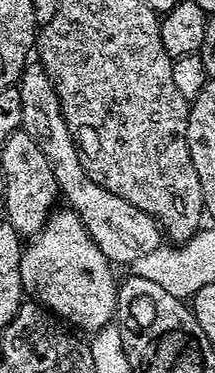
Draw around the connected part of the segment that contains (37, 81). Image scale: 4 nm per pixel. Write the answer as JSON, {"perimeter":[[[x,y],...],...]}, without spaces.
{"perimeter":[[[40,63],[27,64],[17,90],[21,96],[20,127],[26,134],[32,135],[32,141],[43,152],[44,159],[52,168],[59,194],[64,201],[66,199],[65,204],[82,220],[88,235],[92,235],[96,247],[104,251],[110,264],[115,267],[133,266],[134,262],[144,259],[144,255],[149,255],[163,245],[162,226],[155,217],[140,211],[140,207],[132,207],[132,203],[120,199],[120,195],[112,195],[112,191],[104,191],[100,183],[92,183],[92,179],[88,179],[88,175],[82,170],[78,149],[68,131],[67,121],[63,117],[59,96]]]}

